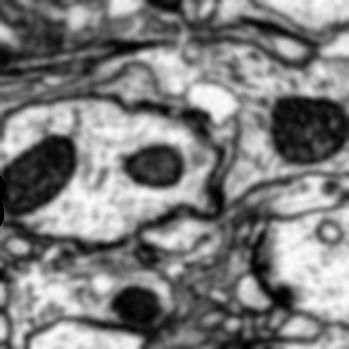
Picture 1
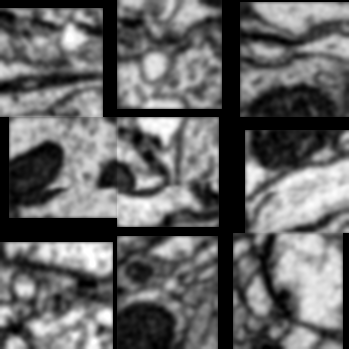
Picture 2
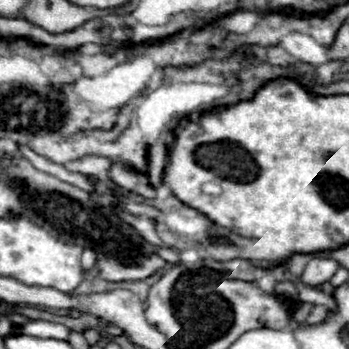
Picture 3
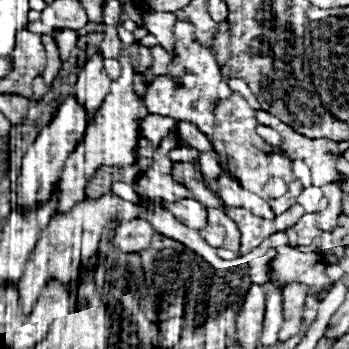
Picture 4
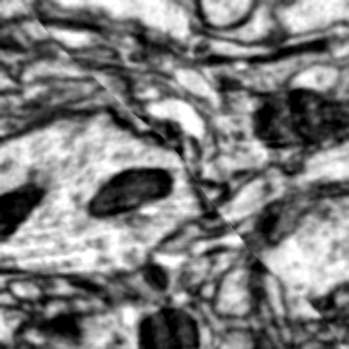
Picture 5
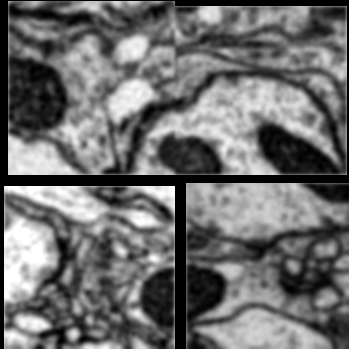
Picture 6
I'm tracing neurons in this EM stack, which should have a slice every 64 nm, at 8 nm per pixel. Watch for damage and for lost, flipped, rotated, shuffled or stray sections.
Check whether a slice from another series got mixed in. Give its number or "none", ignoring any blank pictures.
4

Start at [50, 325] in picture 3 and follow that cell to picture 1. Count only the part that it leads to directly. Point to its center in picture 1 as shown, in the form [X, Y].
[299, 326]

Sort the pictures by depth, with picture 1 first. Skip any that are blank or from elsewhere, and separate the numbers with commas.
1, 2, 6, 5, 3

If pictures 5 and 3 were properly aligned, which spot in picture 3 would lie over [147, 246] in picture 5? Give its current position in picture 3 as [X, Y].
[211, 210]

